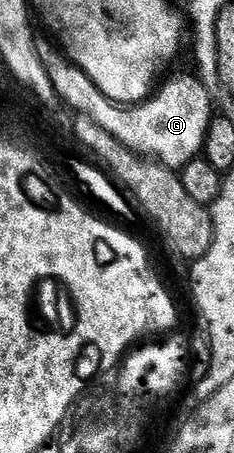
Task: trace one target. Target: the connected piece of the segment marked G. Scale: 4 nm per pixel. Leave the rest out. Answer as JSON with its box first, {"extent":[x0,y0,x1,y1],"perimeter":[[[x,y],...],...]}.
{"extent":[37,39,215,170],"perimeter":[[[39,39],[37,46],[40,60],[51,78],[56,94],[71,113],[79,112],[77,114],[79,117],[108,130],[112,138],[116,138],[124,146],[141,155],[150,158],[159,156],[164,159],[167,167],[183,170],[190,162],[203,155],[206,136],[215,119],[214,100],[210,97],[213,96],[211,89],[207,88],[197,75],[174,76],[163,88],[161,85],[145,102],[123,107],[109,100],[98,89],[97,81],[77,67],[73,59],[65,55],[62,57],[52,41]]]}

